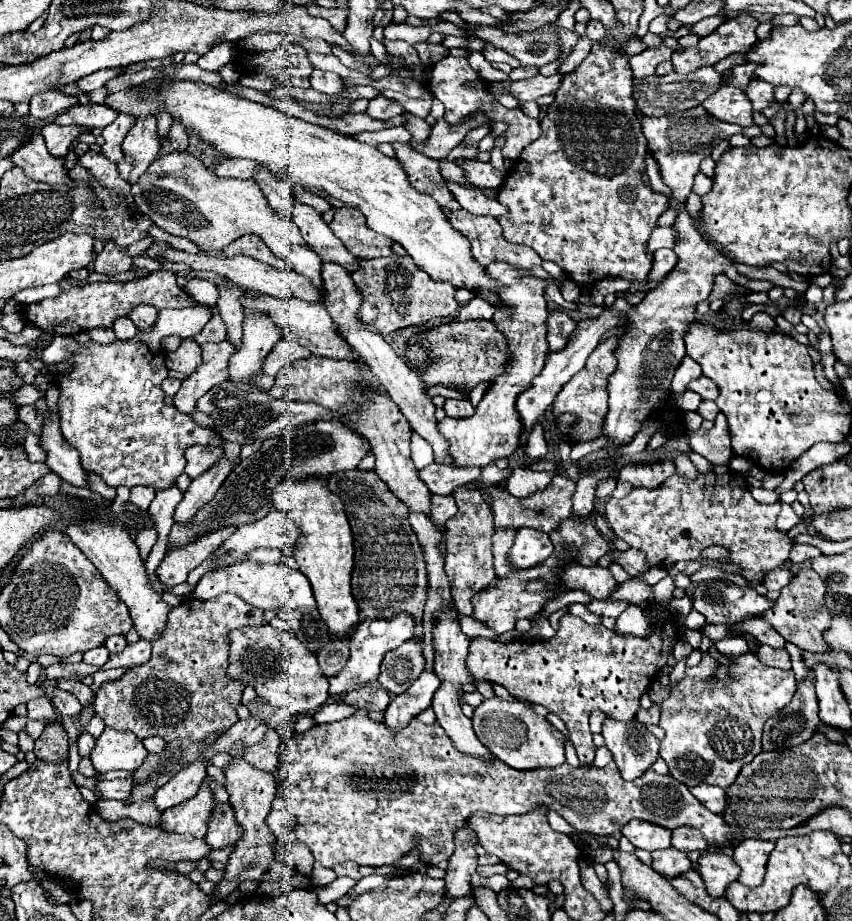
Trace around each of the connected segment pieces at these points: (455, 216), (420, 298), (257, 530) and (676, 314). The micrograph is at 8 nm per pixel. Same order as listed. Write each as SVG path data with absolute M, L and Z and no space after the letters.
M463 208L455 210L455 212L449 212L447 214L447 220L451 222L451 226L461 232L469 242L471 242L471 250L473 250L473 256L475 260L481 264L481 266L489 266L491 262L510 262L517 268L535 268L535 266L541 266L541 258L531 250L531 248L525 248L525 246L519 246L519 244L511 244L503 238L503 232L501 232L501 226L499 222L493 218L493 216L473 216L471 212L465 212Z
M409 256L363 260L361 268L351 274L351 278L357 284L357 290L363 294L361 312L357 314L361 316L361 324L383 336L411 324L419 326L449 322L459 312L459 304L453 298L455 288L449 282L431 280L427 272L417 268Z
M273 508L263 520L241 526L213 556L219 562L217 568L225 568L229 564L245 560L245 554L255 548L281 550L285 546L295 546L299 536L301 530L293 524L293 520L289 520L285 512Z
M651 152L645 158L647 176L651 182L651 188L655 192L661 192L671 198L671 208L679 208L679 218L673 224L679 232L681 240L673 248L679 256L679 264L675 266L675 272L669 274L659 288L651 290L639 306L633 307L627 313L629 324L623 330L623 336L619 340L615 358L617 358L617 370L607 380L607 392L609 392L609 410L603 424L603 436L609 438L607 450L613 454L597 464L597 468L587 468L579 480L577 490L573 494L573 518L591 518L595 508L595 490L599 482L613 476L613 466L619 464L617 448L629 444L635 434L641 430L641 424L649 420L649 412L657 412L661 404L665 404L665 396L671 396L671 380L685 356L685 342L683 336L689 328L689 324L695 320L695 306L705 300L711 294L713 278L723 272L725 266L733 264L729 258L721 256L711 244L705 244L705 238L693 228L691 218L685 210L685 204L673 200L671 190L663 184L659 166Z

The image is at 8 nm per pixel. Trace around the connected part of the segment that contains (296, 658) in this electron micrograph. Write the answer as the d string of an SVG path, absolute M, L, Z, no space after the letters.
M269 624L245 626L231 634L227 674L253 686L257 696L265 698L271 706L285 708L289 714L315 714L329 698L329 682L317 658L291 632L281 632Z

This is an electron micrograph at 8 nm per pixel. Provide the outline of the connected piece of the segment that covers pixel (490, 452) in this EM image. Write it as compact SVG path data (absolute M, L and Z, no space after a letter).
M523 278L515 286L503 286L501 300L505 308L497 308L493 314L493 324L501 330L501 334L507 340L507 348L511 354L511 360L505 368L505 374L497 376L489 390L485 392L483 400L479 402L475 414L471 418L463 420L453 420L445 418L439 422L439 432L449 440L451 456L457 466L487 466L499 458L509 458L521 448L521 418L517 416L515 402L517 396L529 388L533 376L541 372L545 366L545 352L549 350L547 346L547 336L545 336L545 320L549 316L547 312L547 302L545 302L545 290L547 290L547 280L543 278Z

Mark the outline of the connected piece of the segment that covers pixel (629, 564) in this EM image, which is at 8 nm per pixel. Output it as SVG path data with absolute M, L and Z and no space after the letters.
M629 548L627 552L611 550L611 554L617 558L617 564L621 564L631 576L639 576L649 570L649 564L647 564L645 554L641 550L635 550L635 548Z

